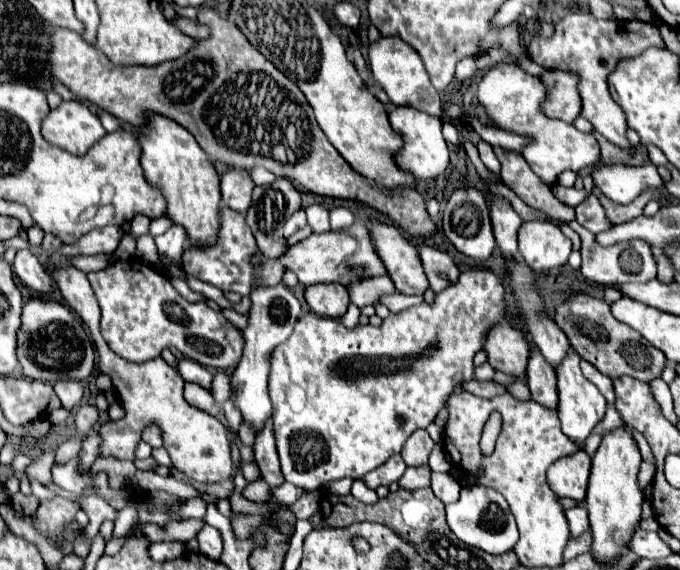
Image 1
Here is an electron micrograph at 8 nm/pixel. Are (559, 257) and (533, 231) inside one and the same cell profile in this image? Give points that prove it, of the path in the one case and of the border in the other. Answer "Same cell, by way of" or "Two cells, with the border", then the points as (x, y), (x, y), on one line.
Same cell, by way of (544, 259)

